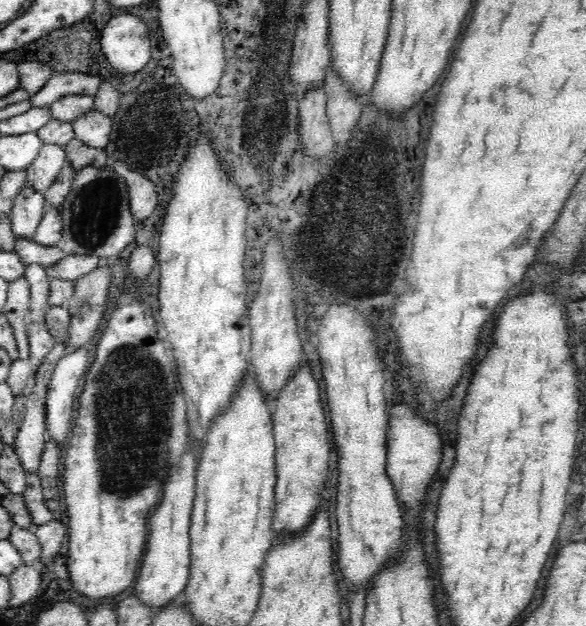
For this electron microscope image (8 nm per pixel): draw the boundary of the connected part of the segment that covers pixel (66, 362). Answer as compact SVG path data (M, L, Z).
M85 345L72 350L59 360L52 372L45 400L46 437L55 440L59 446L67 437L67 432L72 431L77 388L91 364L89 352L89 346Z

